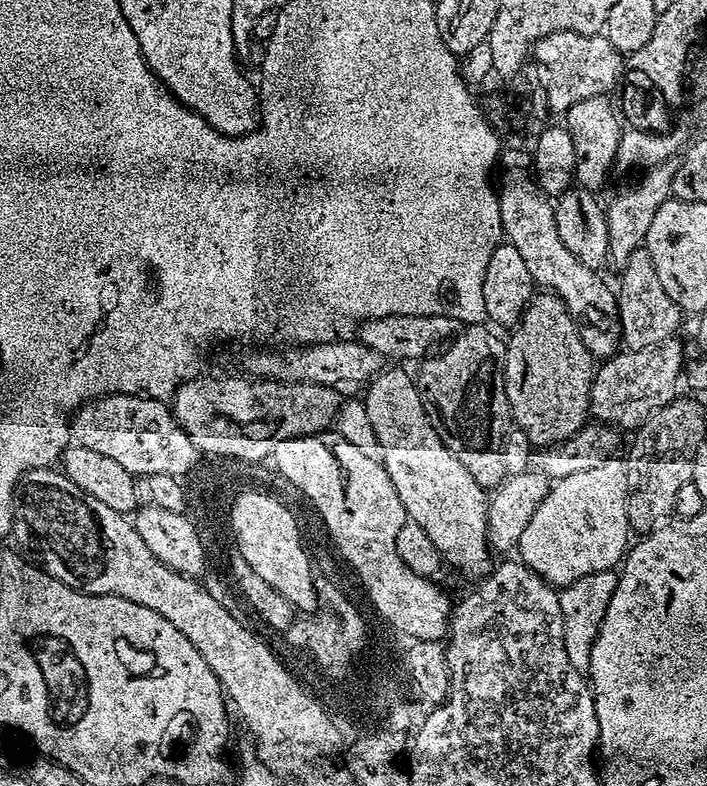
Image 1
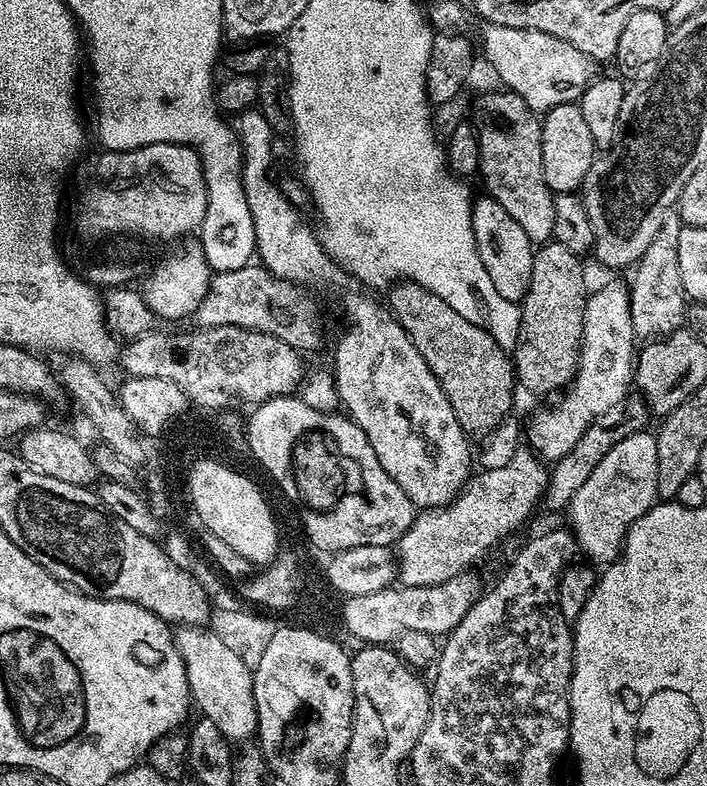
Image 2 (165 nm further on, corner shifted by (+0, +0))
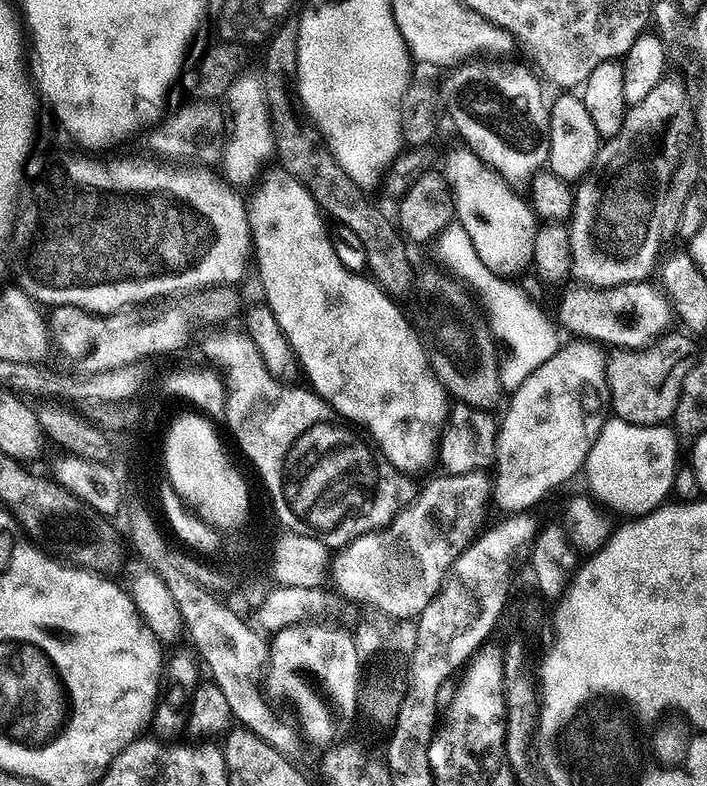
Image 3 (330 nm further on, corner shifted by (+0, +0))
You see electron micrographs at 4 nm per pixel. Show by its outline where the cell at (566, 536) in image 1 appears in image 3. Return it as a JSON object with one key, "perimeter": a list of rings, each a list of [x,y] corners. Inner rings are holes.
{"perimeter":[[[613,416],[605,419],[584,467],[586,476],[588,472],[589,493],[613,513],[620,512],[628,518],[639,518],[655,511],[667,501],[666,496],[670,496],[675,487],[676,470],[680,466],[677,437],[677,431],[668,424],[634,424]]]}

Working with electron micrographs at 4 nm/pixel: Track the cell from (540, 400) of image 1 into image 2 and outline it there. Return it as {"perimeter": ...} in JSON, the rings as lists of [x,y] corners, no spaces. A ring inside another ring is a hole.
{"perimeter":[[[545,242],[532,253],[530,286],[520,304],[520,329],[514,349],[514,376],[519,387],[521,384],[528,392],[559,393],[576,375],[584,311],[590,295],[580,264],[581,257],[555,242]]]}

